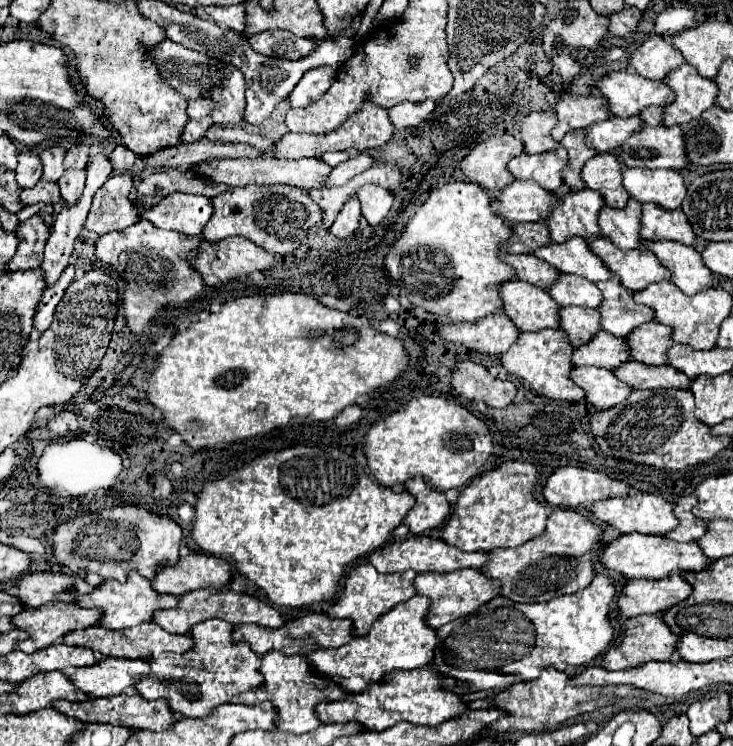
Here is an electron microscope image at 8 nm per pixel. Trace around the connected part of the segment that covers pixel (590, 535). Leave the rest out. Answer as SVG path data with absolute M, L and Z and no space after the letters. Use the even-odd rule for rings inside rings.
M557 508L549 514L543 536L517 548L497 548L489 552L489 564L481 570L503 584L503 596L513 602L549 602L563 594L573 594L591 584L595 570L593 560L599 554L603 530L581 516L577 510Z

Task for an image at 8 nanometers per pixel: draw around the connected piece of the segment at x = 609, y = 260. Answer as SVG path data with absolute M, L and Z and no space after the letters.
M603 236L591 240L591 248L599 252L601 260L619 276L623 286L633 292L639 292L655 282L671 280L671 272L667 272L667 268L663 268L657 256L647 248L621 250Z

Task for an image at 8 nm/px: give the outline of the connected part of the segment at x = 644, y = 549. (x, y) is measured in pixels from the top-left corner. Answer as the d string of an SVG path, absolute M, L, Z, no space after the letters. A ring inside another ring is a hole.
M623 534L611 544L605 546L601 554L601 562L609 570L617 570L625 574L627 578L645 578L645 580L657 580L667 578L671 574L683 574L683 572L699 572L711 566L711 558L707 560L705 552L699 544L689 542L681 544L675 540L669 540L665 536L647 536L647 534Z

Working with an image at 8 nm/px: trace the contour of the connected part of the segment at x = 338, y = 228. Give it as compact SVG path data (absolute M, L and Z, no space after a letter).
M349 198L345 202L343 210L339 212L335 224L329 228L329 232L341 239L351 237L361 226L361 220L363 220L363 214L361 214L359 200L357 198Z

